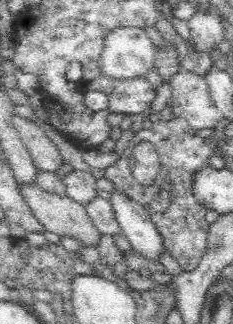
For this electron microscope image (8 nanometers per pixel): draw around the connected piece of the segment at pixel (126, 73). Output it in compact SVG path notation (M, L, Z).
M116 27L104 35L102 39L102 51L100 59L96 61L98 72L102 78L110 80L133 80L134 78L144 78L150 82L150 88L154 92L158 91L162 85L160 78L156 75L150 75L152 71L152 55L154 55L154 44L145 30L140 27Z

